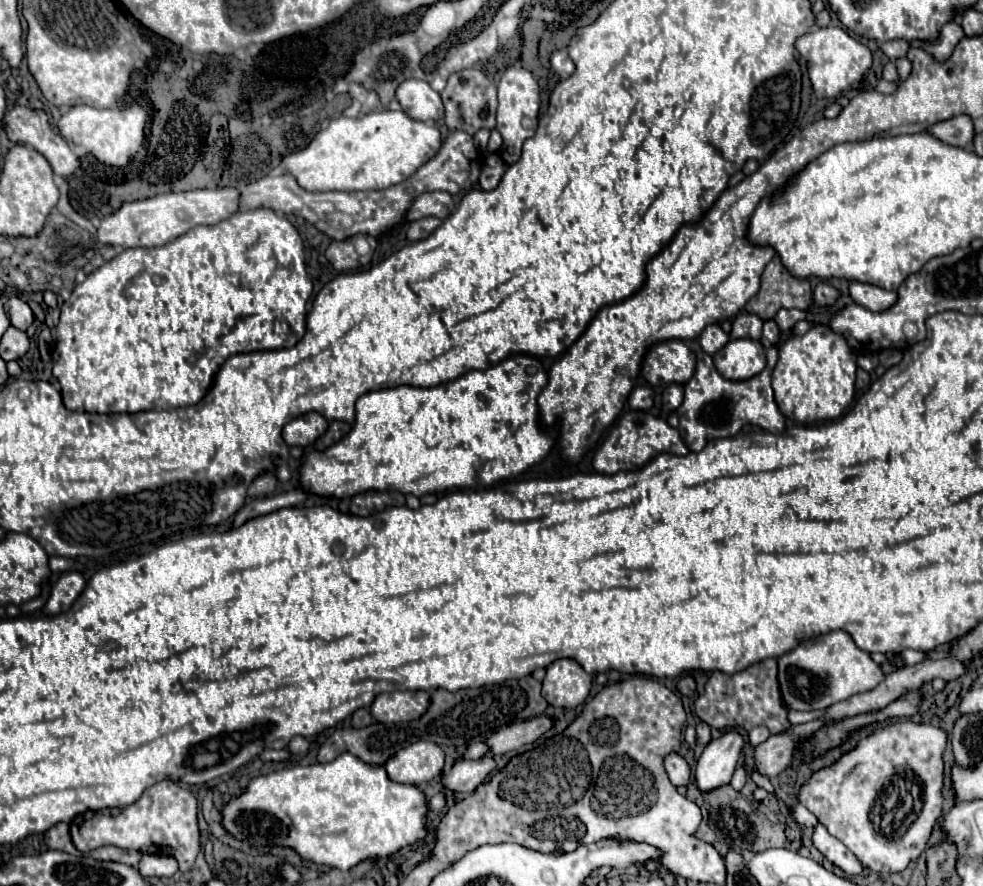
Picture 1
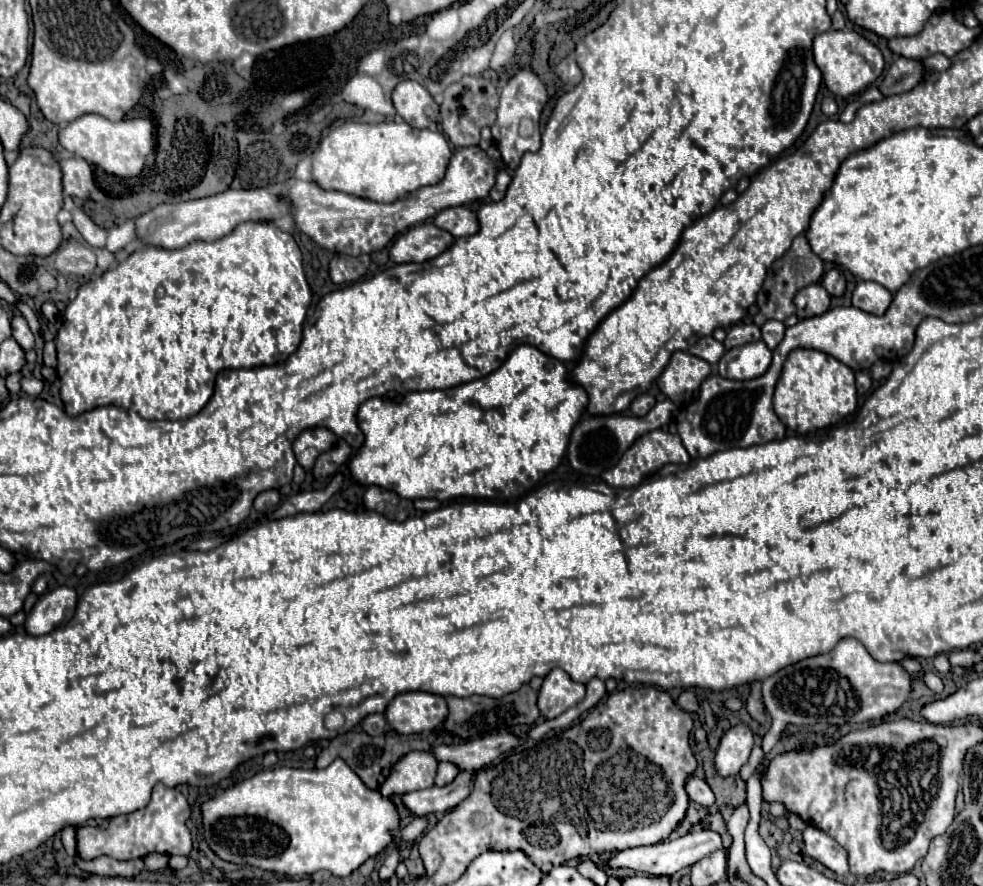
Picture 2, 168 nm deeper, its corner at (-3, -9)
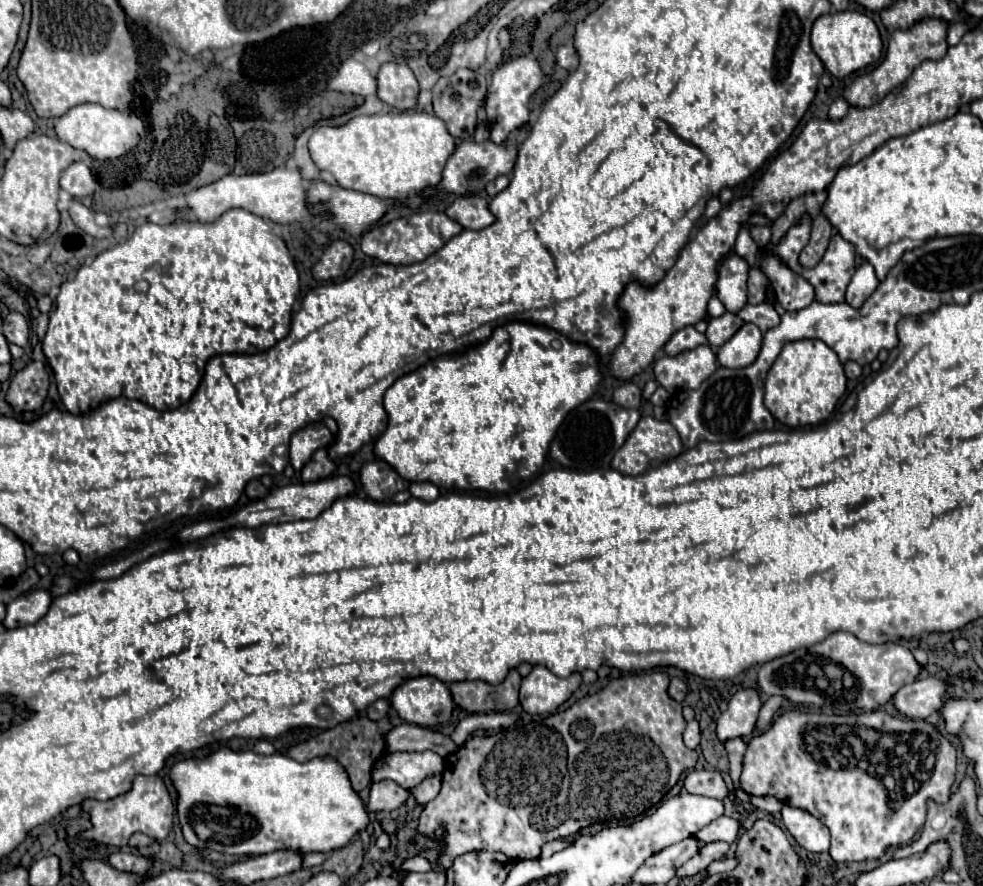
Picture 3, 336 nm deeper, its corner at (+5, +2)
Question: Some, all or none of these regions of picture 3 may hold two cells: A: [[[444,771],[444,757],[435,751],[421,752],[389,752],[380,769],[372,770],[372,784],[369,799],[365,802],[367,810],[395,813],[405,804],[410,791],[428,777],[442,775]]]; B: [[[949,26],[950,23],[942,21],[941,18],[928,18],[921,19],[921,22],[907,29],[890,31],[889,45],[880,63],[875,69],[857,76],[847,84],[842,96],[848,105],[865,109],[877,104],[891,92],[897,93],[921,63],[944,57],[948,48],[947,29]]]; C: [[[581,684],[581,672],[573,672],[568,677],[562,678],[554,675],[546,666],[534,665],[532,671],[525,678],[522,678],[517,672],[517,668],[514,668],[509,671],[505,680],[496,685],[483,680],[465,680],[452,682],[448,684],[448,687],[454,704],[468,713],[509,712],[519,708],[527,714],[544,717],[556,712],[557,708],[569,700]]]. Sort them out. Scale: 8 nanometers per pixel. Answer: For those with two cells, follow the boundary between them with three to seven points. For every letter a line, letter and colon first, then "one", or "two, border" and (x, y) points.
A: two, border (372, 782), (389, 779), (409, 791)
B: one
C: two, border (522, 678), (518, 688), (519, 707)

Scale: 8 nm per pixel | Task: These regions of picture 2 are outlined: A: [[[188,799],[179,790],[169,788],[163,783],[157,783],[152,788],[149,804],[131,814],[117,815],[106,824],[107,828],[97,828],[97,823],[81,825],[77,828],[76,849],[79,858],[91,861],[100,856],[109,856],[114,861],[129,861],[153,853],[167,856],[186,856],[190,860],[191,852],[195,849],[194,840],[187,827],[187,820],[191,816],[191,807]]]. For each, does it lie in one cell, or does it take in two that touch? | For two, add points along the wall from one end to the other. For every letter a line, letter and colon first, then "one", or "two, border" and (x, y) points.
A: one

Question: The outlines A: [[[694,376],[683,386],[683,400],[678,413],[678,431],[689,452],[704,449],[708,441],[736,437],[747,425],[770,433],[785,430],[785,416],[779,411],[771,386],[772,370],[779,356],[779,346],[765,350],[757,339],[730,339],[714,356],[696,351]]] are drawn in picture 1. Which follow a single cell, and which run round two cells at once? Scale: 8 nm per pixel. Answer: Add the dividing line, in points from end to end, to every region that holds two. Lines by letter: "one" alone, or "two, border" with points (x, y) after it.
A: two, border (766, 350), (765, 366), (755, 375), (741, 380), (723, 376), (715, 368), (713, 356)

